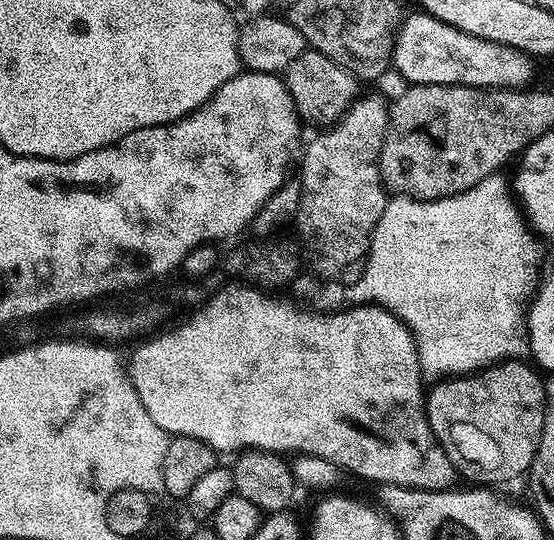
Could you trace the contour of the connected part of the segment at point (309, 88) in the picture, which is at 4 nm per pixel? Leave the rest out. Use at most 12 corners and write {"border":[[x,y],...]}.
{"border":[[306,48],[283,80],[302,122],[337,124],[359,96],[352,73]]}

